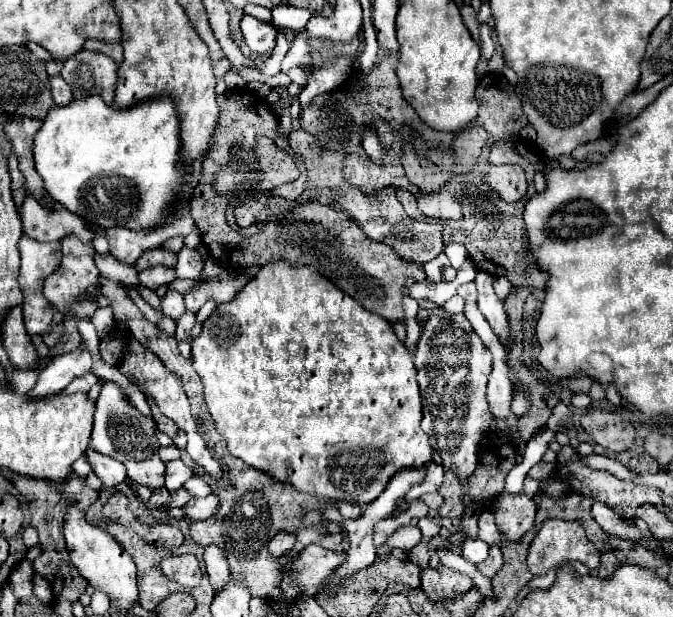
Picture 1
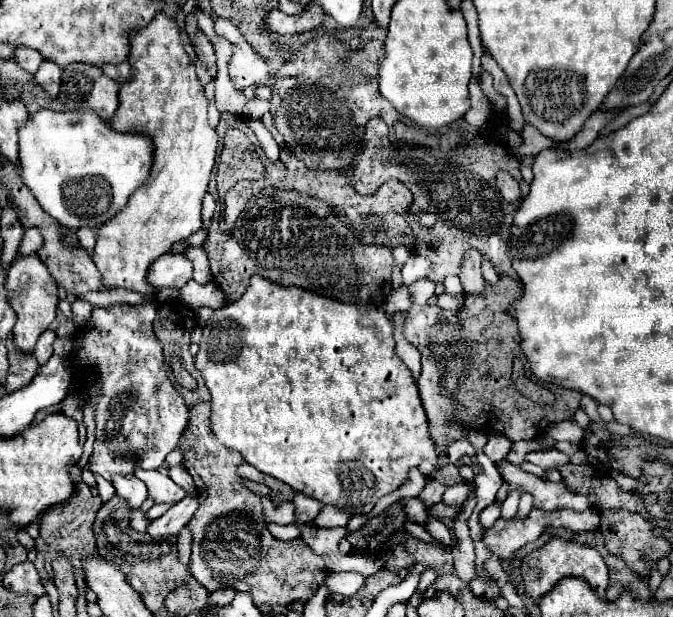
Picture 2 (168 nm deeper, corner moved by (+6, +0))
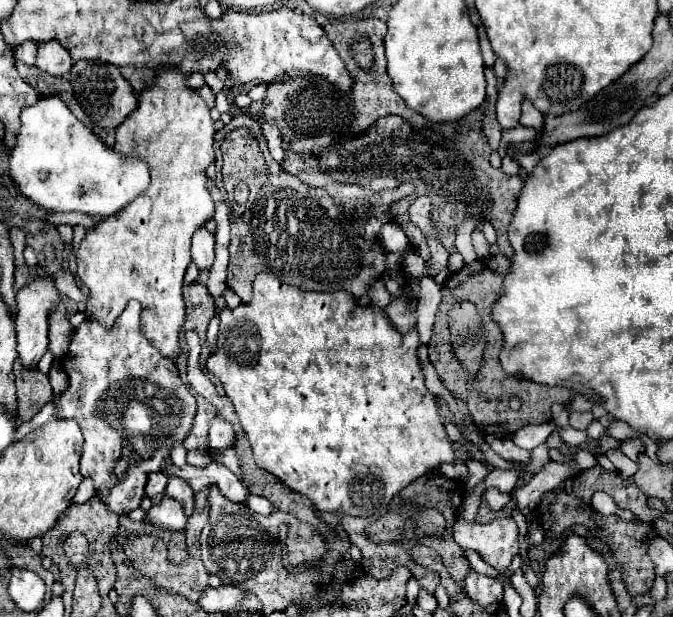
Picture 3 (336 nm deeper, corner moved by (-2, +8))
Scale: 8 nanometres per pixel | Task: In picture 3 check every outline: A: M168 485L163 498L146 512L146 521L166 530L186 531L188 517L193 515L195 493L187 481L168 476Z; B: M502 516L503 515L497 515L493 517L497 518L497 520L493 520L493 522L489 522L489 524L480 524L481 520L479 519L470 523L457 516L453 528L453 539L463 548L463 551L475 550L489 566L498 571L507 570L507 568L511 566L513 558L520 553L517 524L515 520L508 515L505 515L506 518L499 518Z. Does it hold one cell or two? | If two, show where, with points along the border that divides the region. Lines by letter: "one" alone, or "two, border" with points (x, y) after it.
A: two, border (164, 495), (169, 495), (178, 501), (188, 516)
B: one

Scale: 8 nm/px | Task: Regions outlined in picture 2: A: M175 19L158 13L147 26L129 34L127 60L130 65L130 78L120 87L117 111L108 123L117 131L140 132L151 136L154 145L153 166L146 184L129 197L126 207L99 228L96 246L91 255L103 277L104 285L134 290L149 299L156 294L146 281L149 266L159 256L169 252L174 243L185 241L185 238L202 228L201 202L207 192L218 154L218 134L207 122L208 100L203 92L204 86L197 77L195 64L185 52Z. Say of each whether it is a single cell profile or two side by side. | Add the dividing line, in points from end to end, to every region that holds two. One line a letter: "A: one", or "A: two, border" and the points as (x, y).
A: one

